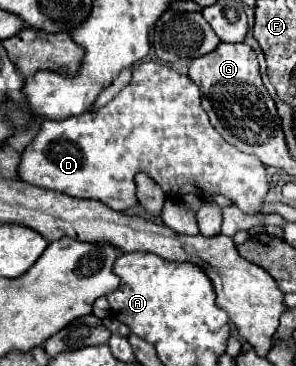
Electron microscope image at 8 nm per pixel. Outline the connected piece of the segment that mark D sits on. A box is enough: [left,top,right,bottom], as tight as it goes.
[20,60,270,236]

